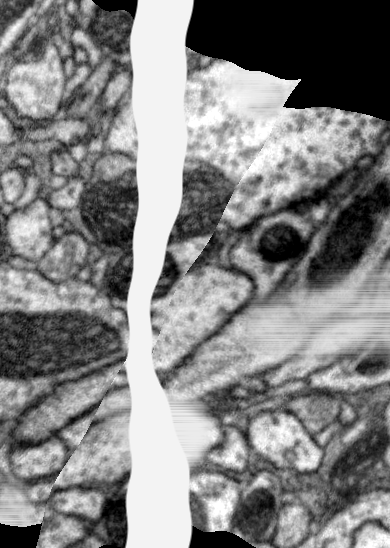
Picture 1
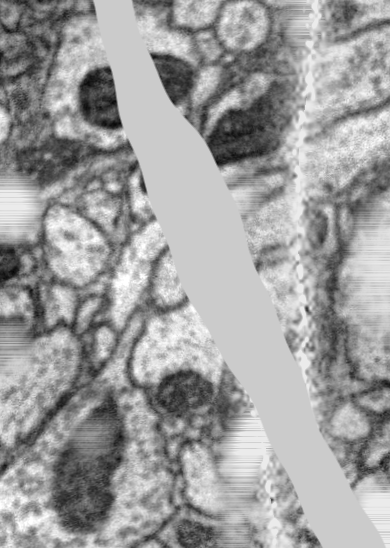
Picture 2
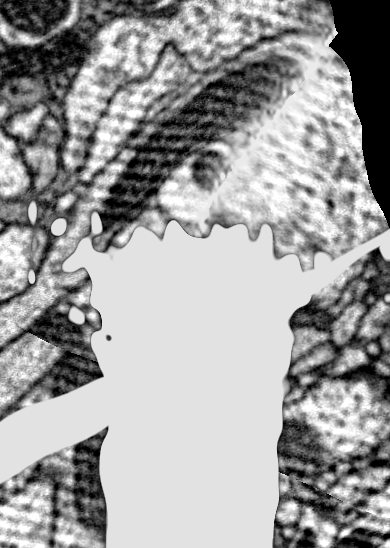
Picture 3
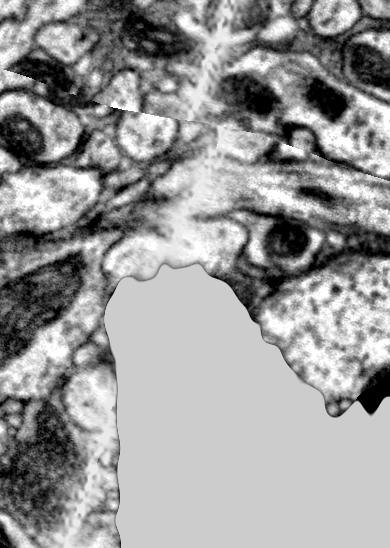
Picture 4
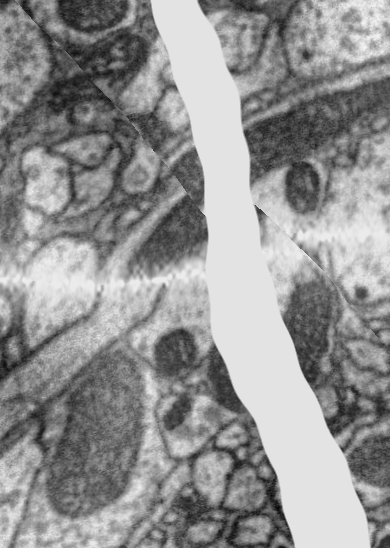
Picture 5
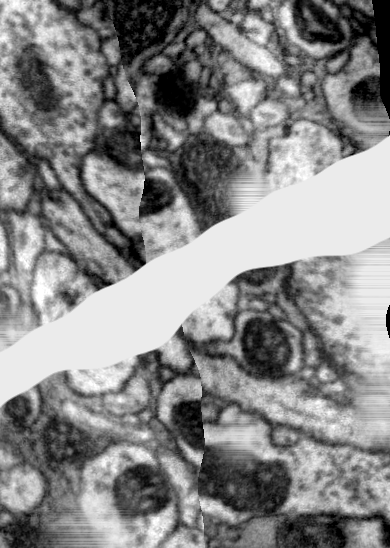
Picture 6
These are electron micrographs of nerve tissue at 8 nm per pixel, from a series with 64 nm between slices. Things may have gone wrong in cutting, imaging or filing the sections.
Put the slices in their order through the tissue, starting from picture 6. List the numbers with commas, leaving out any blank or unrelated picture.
6, 2, 4, 1, 3, 5

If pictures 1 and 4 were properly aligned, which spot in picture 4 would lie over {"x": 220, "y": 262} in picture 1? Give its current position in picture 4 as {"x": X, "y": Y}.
{"x": 235, "y": 264}

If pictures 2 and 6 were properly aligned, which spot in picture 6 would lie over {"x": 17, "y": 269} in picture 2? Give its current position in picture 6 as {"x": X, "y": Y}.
{"x": 0, "y": 293}

